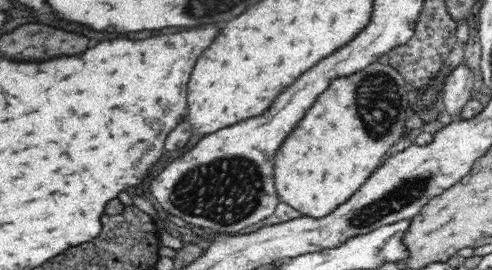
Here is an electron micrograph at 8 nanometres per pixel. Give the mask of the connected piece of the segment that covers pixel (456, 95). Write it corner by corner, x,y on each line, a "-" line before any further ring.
460,63
445,80
443,87
443,103
452,121
459,119
462,107
469,102
470,91
473,90
474,76
468,66

